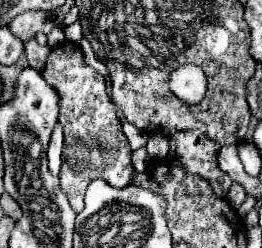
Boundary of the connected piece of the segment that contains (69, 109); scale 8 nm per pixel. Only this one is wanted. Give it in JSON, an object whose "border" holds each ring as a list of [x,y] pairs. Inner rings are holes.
{"border":[[[64,41],[54,47],[42,77],[60,95],[60,125],[64,129],[64,165],[60,173],[60,187],[66,193],[72,209],[82,211],[84,191],[94,179],[104,179],[112,187],[126,187],[132,179],[130,145],[122,133],[122,123],[116,117],[114,103],[106,93],[106,79],[86,65],[84,53],[78,43]]]}

